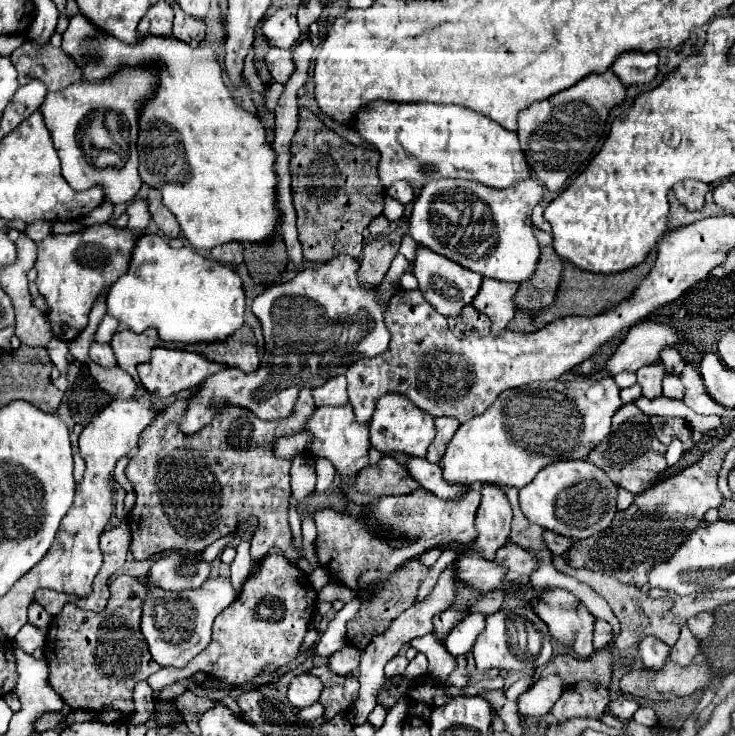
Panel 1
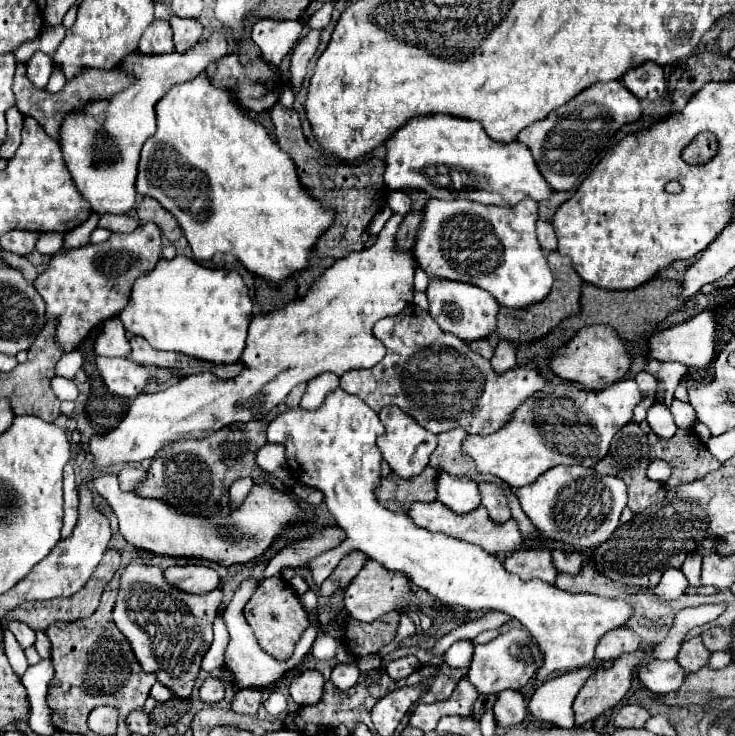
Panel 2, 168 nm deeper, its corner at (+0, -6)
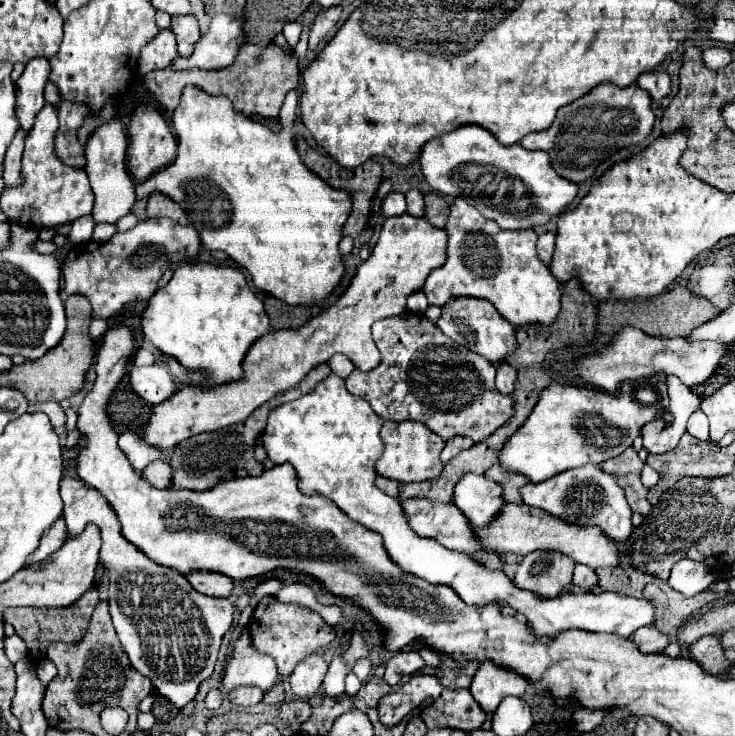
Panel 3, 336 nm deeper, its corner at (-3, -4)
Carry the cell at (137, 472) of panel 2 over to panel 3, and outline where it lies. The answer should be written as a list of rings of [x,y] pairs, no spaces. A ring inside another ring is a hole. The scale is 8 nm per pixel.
[[[153,461],[151,465],[147,465],[147,469],[141,471],[141,477],[157,489],[165,489],[171,483],[171,467],[165,461]]]

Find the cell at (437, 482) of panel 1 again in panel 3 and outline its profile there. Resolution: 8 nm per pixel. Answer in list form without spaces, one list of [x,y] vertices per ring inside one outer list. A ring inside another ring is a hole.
[[[463,475],[455,485],[453,505],[473,525],[487,525],[503,507],[501,487],[483,475]]]

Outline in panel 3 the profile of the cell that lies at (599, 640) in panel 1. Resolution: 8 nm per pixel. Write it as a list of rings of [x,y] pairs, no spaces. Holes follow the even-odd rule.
[[[651,625],[649,627],[641,627],[631,639],[639,647],[639,651],[643,651],[643,653],[661,653],[669,645],[669,637],[659,633]]]

